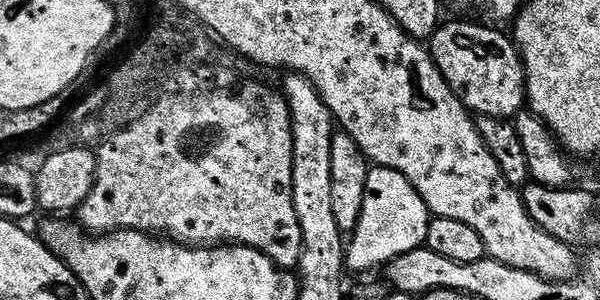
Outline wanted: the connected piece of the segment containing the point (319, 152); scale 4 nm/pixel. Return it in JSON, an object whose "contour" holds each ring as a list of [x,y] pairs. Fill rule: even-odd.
{"contour":[[[287,73],[284,97],[291,110],[293,130],[293,198],[299,226],[303,231],[304,249],[300,251],[299,271],[304,276],[324,277],[345,271],[346,236],[334,218],[332,204],[332,171],[330,150],[335,137],[336,120],[328,104],[318,95],[313,84],[302,75]]]}

